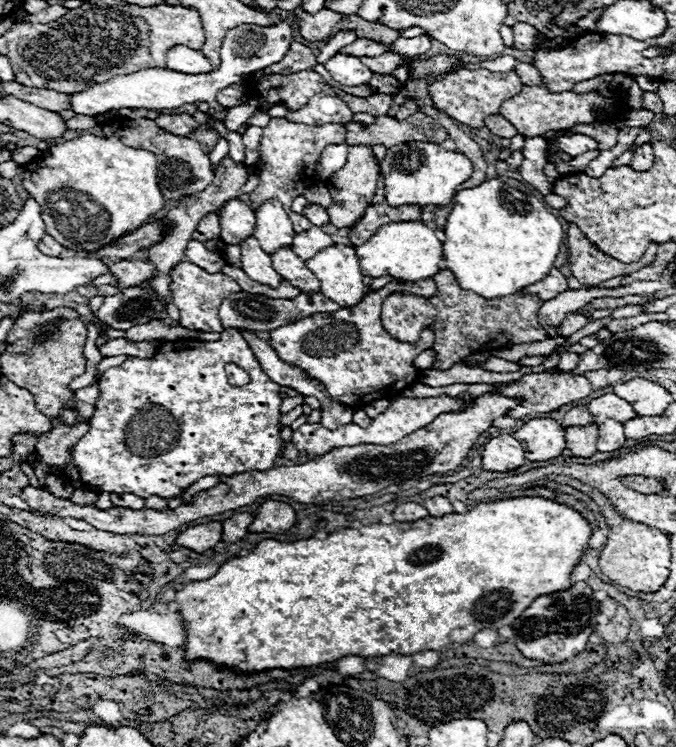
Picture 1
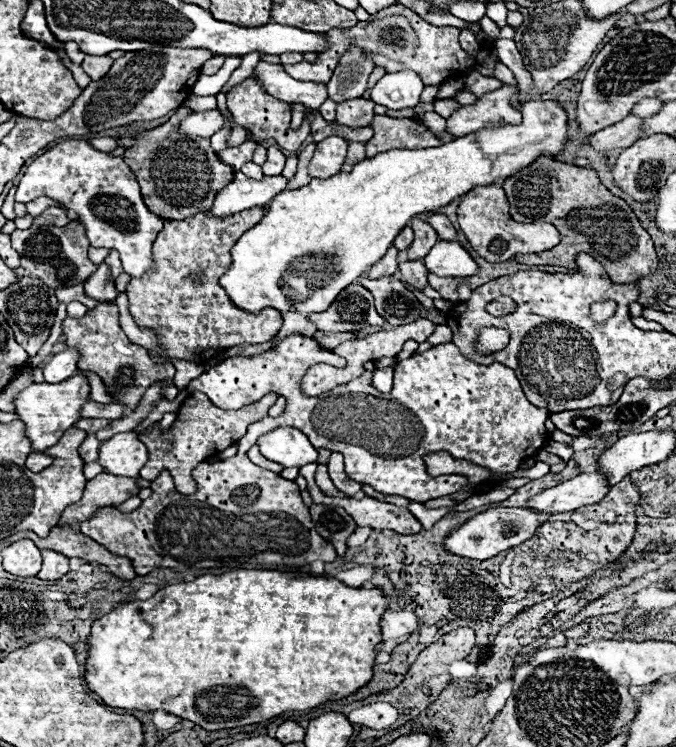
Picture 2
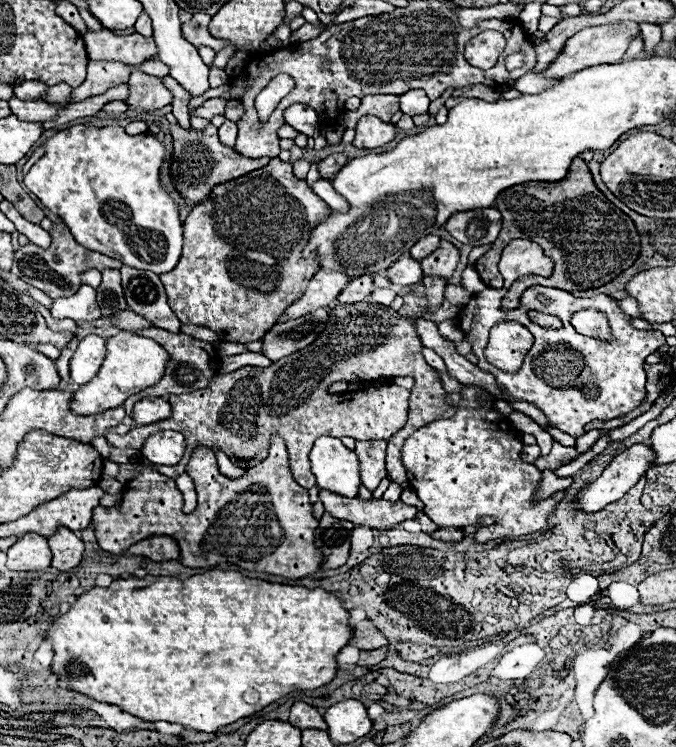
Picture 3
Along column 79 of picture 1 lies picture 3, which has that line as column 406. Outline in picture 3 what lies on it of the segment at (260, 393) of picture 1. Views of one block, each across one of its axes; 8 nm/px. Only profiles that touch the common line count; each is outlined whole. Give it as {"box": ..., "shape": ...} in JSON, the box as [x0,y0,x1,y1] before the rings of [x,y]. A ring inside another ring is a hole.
{"box":[402,386,566,544],"shape":[[[468,386],[460,394],[450,392],[448,400],[458,406],[458,412],[452,418],[434,420],[418,428],[402,450],[408,482],[424,502],[424,512],[428,512],[438,526],[452,528],[480,526],[478,520],[490,516],[494,524],[486,526],[483,537],[475,537],[480,544],[542,530],[566,498],[566,492],[560,490],[546,500],[534,502],[542,472],[522,462],[522,436],[512,428],[508,418],[498,414],[490,404],[478,404],[476,386]]]}

